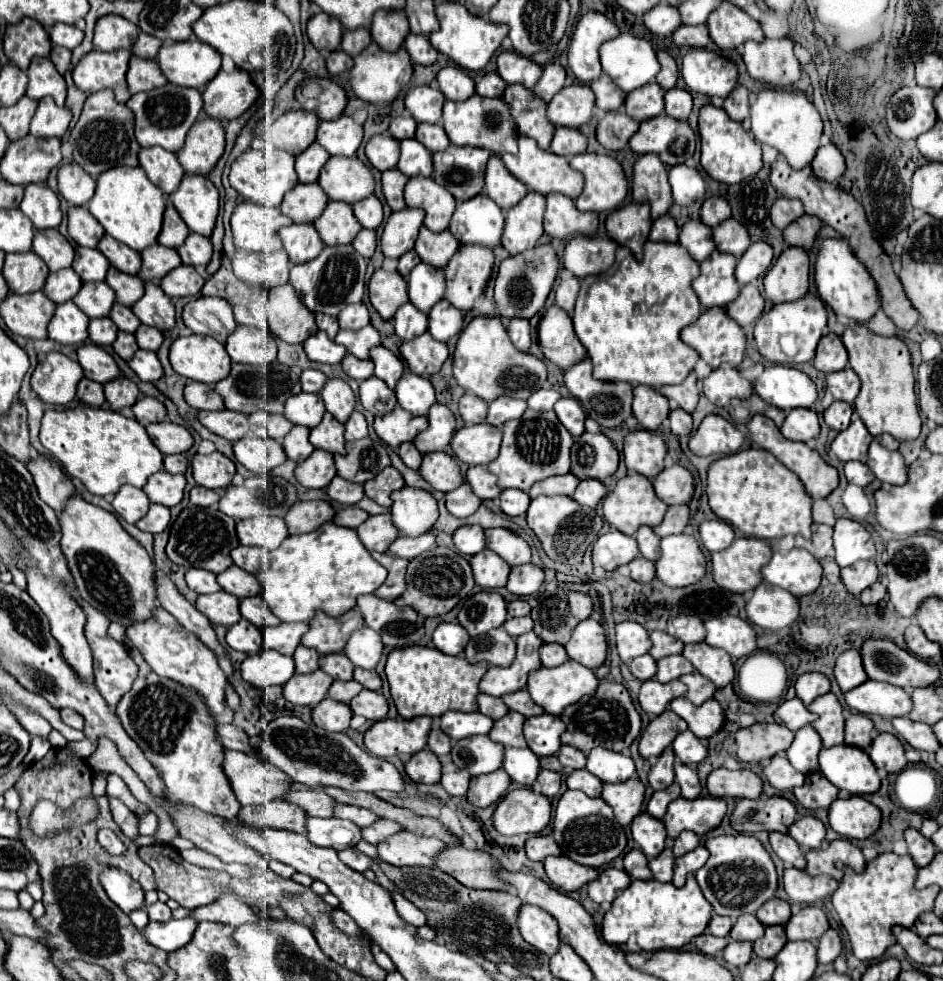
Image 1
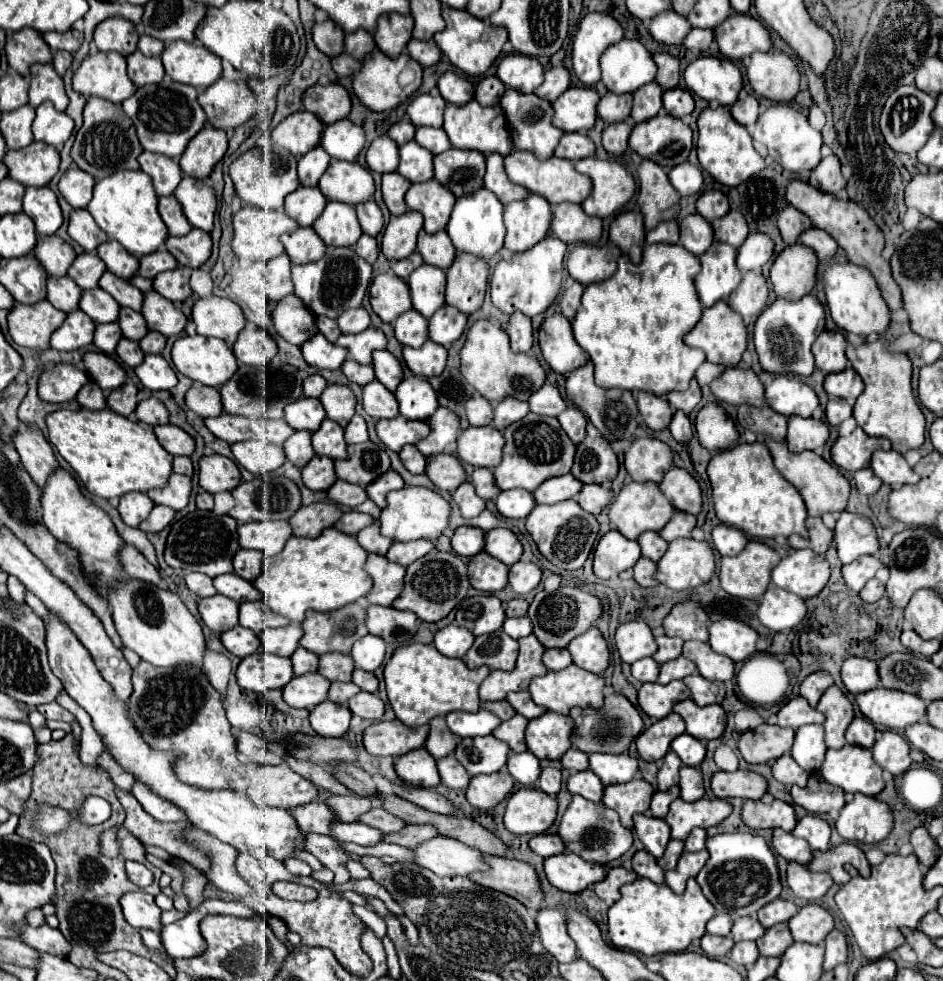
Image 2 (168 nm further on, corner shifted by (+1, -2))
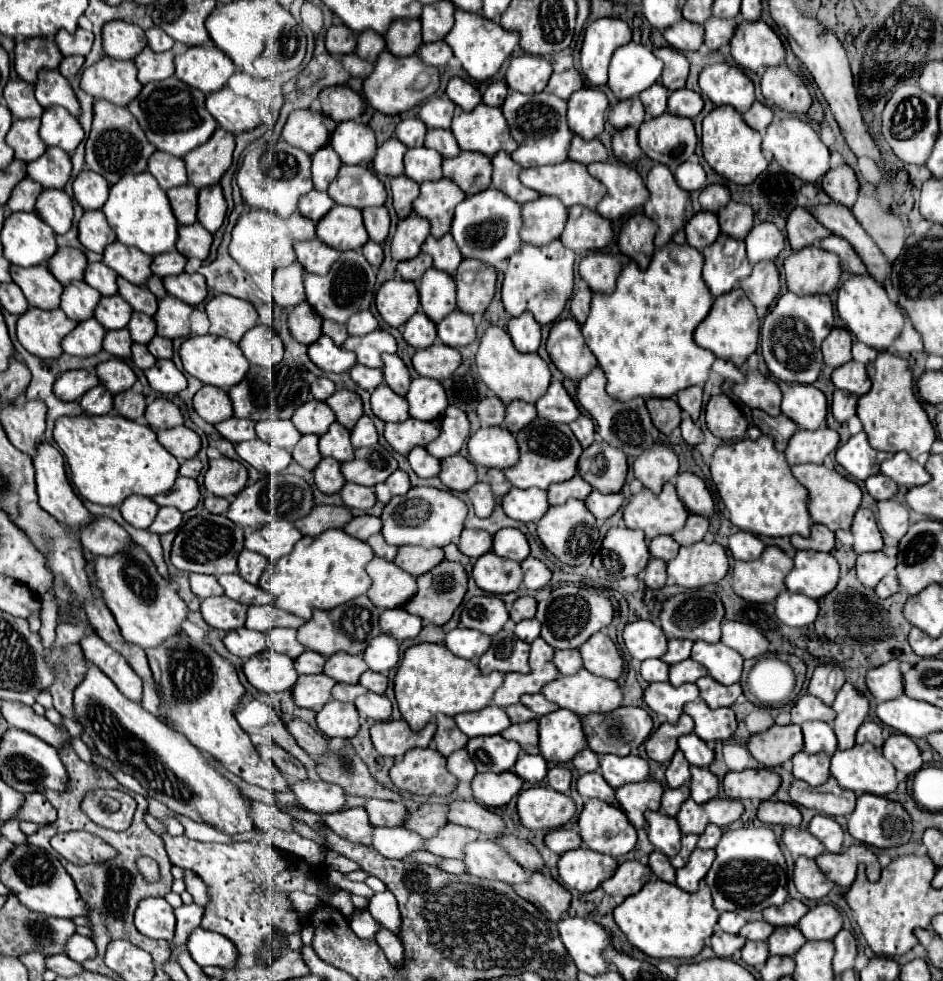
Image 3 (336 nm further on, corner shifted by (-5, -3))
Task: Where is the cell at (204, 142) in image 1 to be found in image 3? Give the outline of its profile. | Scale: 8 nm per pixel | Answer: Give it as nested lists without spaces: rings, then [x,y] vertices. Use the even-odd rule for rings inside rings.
[[[216,129],[214,135],[204,145],[200,145],[190,155],[186,155],[184,161],[192,185],[198,189],[206,185],[216,185],[232,165],[234,145],[236,143],[232,133],[226,133],[224,129]]]

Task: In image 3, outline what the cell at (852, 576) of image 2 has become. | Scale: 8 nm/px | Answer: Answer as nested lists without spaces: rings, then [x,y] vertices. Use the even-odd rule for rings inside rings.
[[[882,551],[878,553],[862,553],[856,561],[856,573],[862,585],[866,587],[876,587],[882,577],[892,573],[896,567],[896,559],[884,555]]]

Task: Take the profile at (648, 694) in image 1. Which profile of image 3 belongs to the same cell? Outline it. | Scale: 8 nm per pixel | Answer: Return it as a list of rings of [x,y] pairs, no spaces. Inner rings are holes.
[[[650,683],[644,691],[646,705],[668,723],[676,723],[682,715],[682,707],[694,699],[698,699],[698,687],[694,683],[684,683],[682,687],[672,687],[670,683]]]

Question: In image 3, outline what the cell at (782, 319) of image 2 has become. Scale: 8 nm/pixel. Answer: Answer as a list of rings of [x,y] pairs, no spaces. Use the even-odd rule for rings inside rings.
[[[784,293],[776,307],[766,315],[760,331],[762,357],[768,371],[788,383],[814,383],[822,369],[820,343],[826,339],[834,323],[834,307],[828,295],[806,295],[798,297],[794,293]]]

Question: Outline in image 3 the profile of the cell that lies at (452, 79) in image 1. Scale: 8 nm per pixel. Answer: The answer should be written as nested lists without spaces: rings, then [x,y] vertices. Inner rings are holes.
[[[452,77],[448,81],[448,87],[446,87],[446,95],[456,103],[460,105],[464,111],[472,111],[480,101],[480,91],[466,79],[462,77]]]

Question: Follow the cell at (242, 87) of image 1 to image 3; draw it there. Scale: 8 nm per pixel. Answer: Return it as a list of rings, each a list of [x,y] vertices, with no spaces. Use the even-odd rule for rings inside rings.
[[[222,87],[206,95],[206,109],[218,121],[218,125],[230,133],[250,131],[260,125],[260,115],[256,111],[256,103],[248,97],[238,97],[232,89]]]

